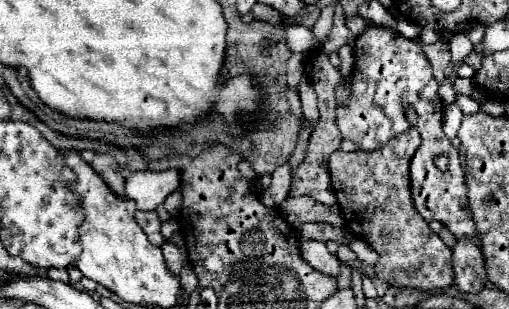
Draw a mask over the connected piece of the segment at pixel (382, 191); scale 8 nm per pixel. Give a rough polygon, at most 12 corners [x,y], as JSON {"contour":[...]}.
{"contour":[[410,128],[328,162],[346,228],[376,276],[452,284],[452,250],[416,212]]}

